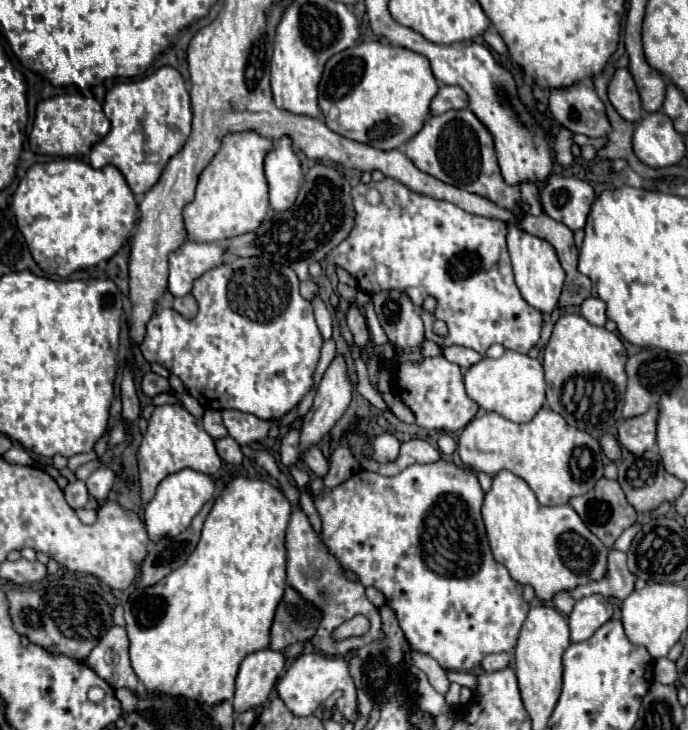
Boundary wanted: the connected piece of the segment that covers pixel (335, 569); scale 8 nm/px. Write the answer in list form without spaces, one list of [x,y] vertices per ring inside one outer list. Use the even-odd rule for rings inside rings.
[[[293,509],[289,529],[287,529],[287,583],[293,589],[297,589],[307,601],[315,603],[315,607],[319,607],[323,611],[321,625],[317,629],[317,635],[313,637],[313,645],[321,653],[325,653],[325,655],[345,655],[353,647],[363,647],[363,645],[383,637],[379,609],[365,597],[365,587],[359,581],[353,583],[353,581],[349,581],[341,575],[339,561],[319,541],[317,533],[309,525],[307,515],[301,509]],[[355,615],[365,615],[371,623],[371,629],[361,637],[349,637],[349,639],[343,639],[343,641],[333,639],[331,633],[335,631],[335,627],[353,619]]]

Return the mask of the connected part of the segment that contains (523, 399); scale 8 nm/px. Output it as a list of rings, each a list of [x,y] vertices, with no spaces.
[[[505,349],[505,353],[497,359],[483,357],[479,363],[475,363],[465,373],[465,389],[467,395],[485,411],[495,411],[515,423],[527,423],[545,403],[543,365],[539,363],[539,359],[527,357],[513,349]]]

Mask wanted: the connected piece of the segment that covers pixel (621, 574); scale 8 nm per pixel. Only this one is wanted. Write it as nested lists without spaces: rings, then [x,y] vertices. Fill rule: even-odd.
[[[611,551],[607,561],[609,561],[607,563],[609,577],[603,579],[603,581],[591,581],[591,585],[579,585],[579,587],[575,587],[571,591],[571,595],[575,599],[581,599],[585,595],[601,593],[603,597],[617,597],[617,599],[623,601],[633,591],[635,577],[627,569],[627,555],[621,553],[621,551]]]

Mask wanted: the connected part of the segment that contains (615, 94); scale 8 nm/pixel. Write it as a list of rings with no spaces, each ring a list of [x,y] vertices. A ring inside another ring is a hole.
[[[617,69],[615,75],[609,81],[609,101],[615,107],[615,111],[631,123],[637,123],[643,117],[641,111],[641,99],[637,93],[637,87],[633,83],[633,77],[627,69]]]

